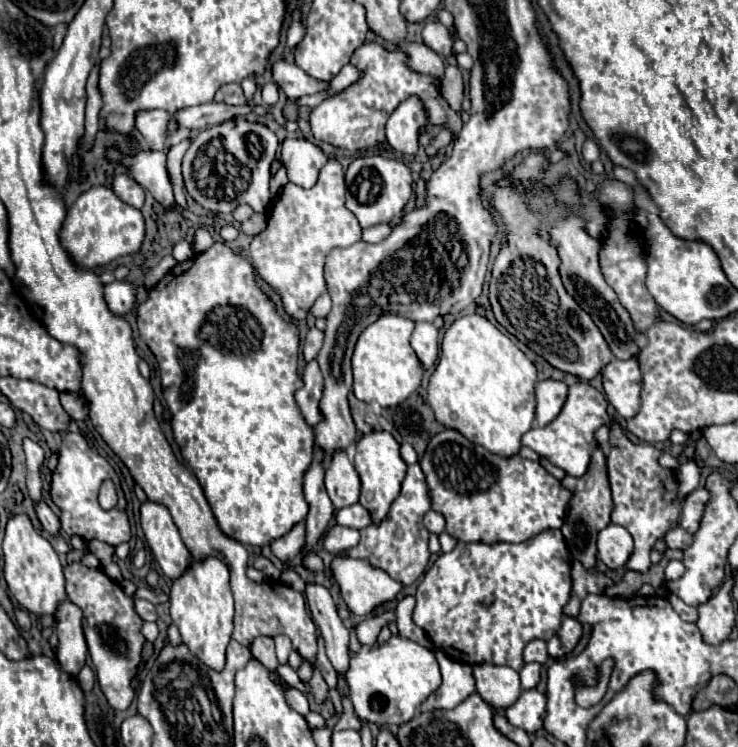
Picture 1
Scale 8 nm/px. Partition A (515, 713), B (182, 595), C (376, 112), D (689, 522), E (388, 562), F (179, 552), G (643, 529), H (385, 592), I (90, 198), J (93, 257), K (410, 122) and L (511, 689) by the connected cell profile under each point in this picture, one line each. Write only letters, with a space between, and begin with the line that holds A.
A
B
C
D
E
F
G
H
I J
K
L

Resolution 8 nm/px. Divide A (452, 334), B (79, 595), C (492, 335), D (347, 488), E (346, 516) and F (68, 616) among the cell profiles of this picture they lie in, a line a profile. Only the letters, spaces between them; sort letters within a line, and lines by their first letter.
A C
B
D
E
F

